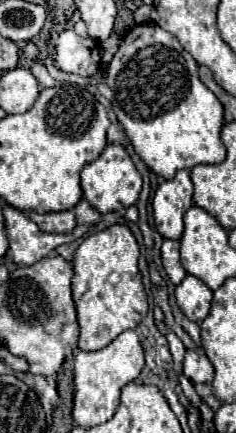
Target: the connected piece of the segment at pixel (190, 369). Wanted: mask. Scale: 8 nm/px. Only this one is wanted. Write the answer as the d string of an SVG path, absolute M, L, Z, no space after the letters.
M189 349L183 361L183 375L193 383L211 383L213 381L213 365L207 355Z

